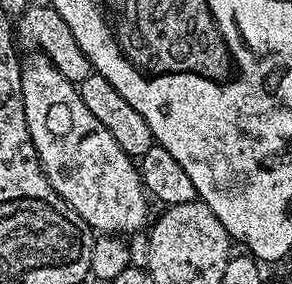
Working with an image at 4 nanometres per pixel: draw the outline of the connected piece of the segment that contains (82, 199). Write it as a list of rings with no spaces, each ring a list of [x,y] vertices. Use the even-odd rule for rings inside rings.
[[[39,50],[23,57],[20,81],[26,126],[30,130],[32,145],[38,154],[42,170],[56,193],[87,222],[93,233],[128,238],[131,237],[131,232],[138,231],[144,223],[147,225],[150,197],[144,191],[144,183],[140,180],[137,161],[126,155],[122,146],[114,142],[110,130],[106,130],[106,126],[102,126],[102,122],[98,122],[98,118],[94,118],[94,114],[86,110],[86,102],[82,102],[79,87],[67,80],[52,65],[50,58]]]

